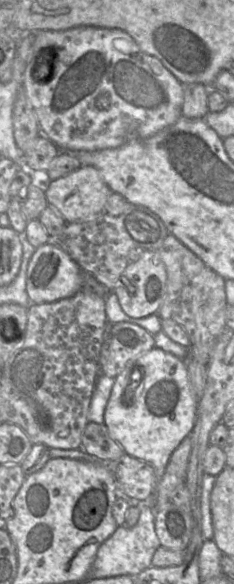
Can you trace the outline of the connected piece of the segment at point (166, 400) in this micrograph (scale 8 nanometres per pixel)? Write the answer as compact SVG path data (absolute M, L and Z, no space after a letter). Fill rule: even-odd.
M157 347L136 357L115 377L104 413L104 424L110 437L127 455L145 461L154 468L154 492L150 499L144 501L151 506L154 506L155 492L172 453L185 437L190 436L194 428L199 398L192 388L186 361ZM133 369L138 369L142 377L133 390L131 402L125 404L127 387L131 384L133 388L137 382L133 377L134 382L131 383Z

